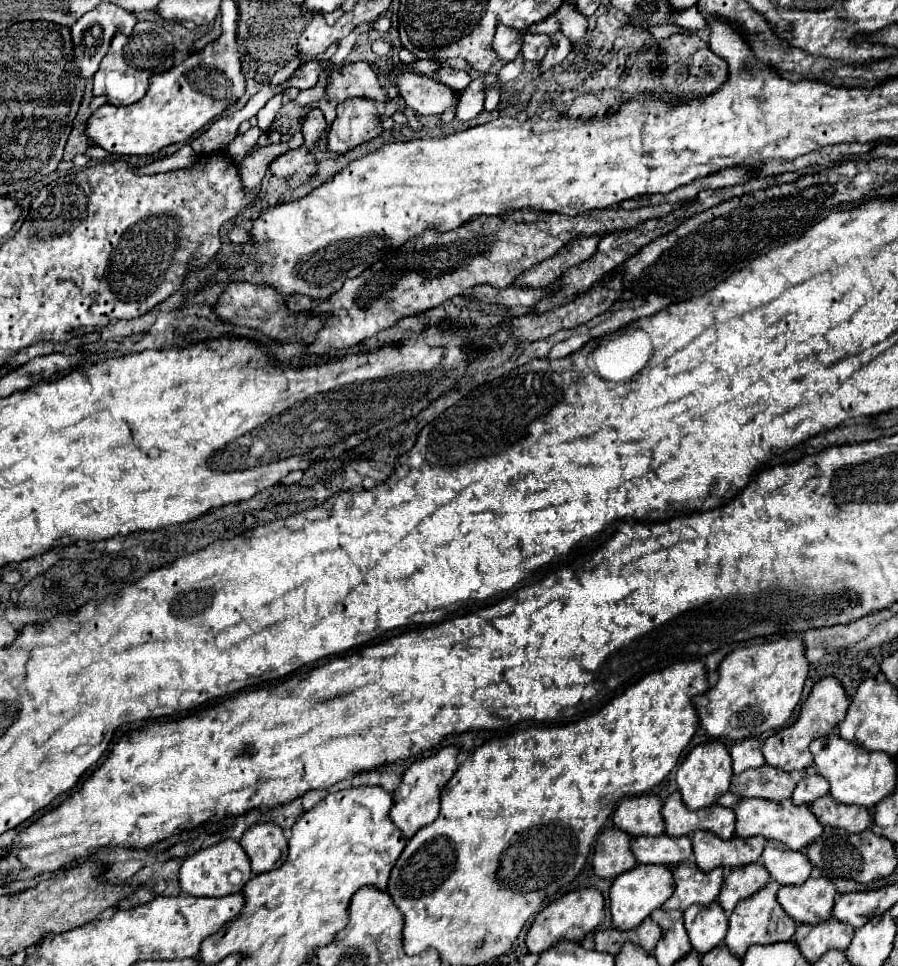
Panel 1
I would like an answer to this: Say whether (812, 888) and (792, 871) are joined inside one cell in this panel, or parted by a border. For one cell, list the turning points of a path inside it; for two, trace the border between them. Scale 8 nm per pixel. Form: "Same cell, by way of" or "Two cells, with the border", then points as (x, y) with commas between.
Two cells, with the border (780, 886), (800, 885), (801, 883), (805, 883), (805, 881), (810, 877)

